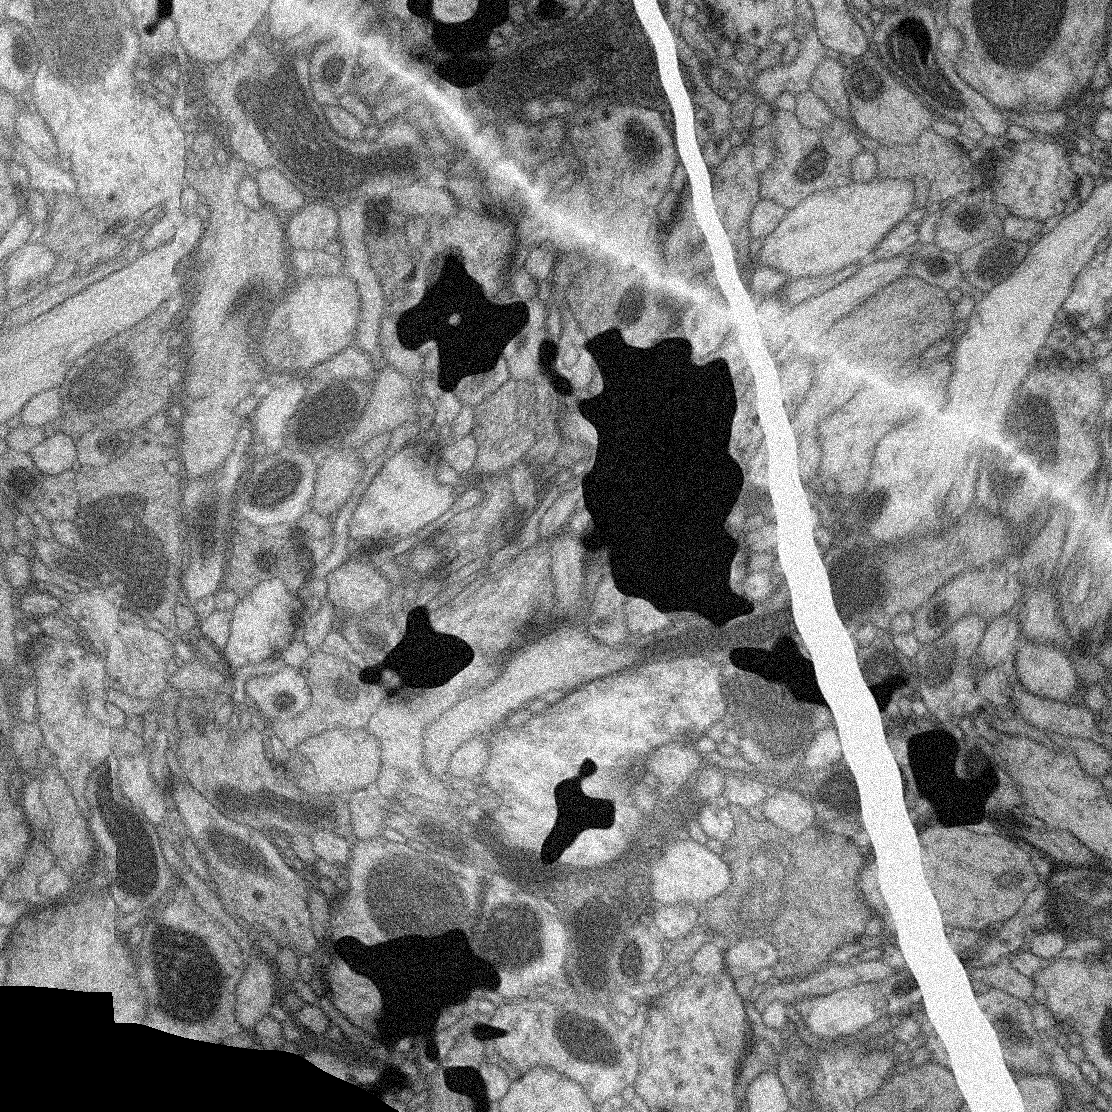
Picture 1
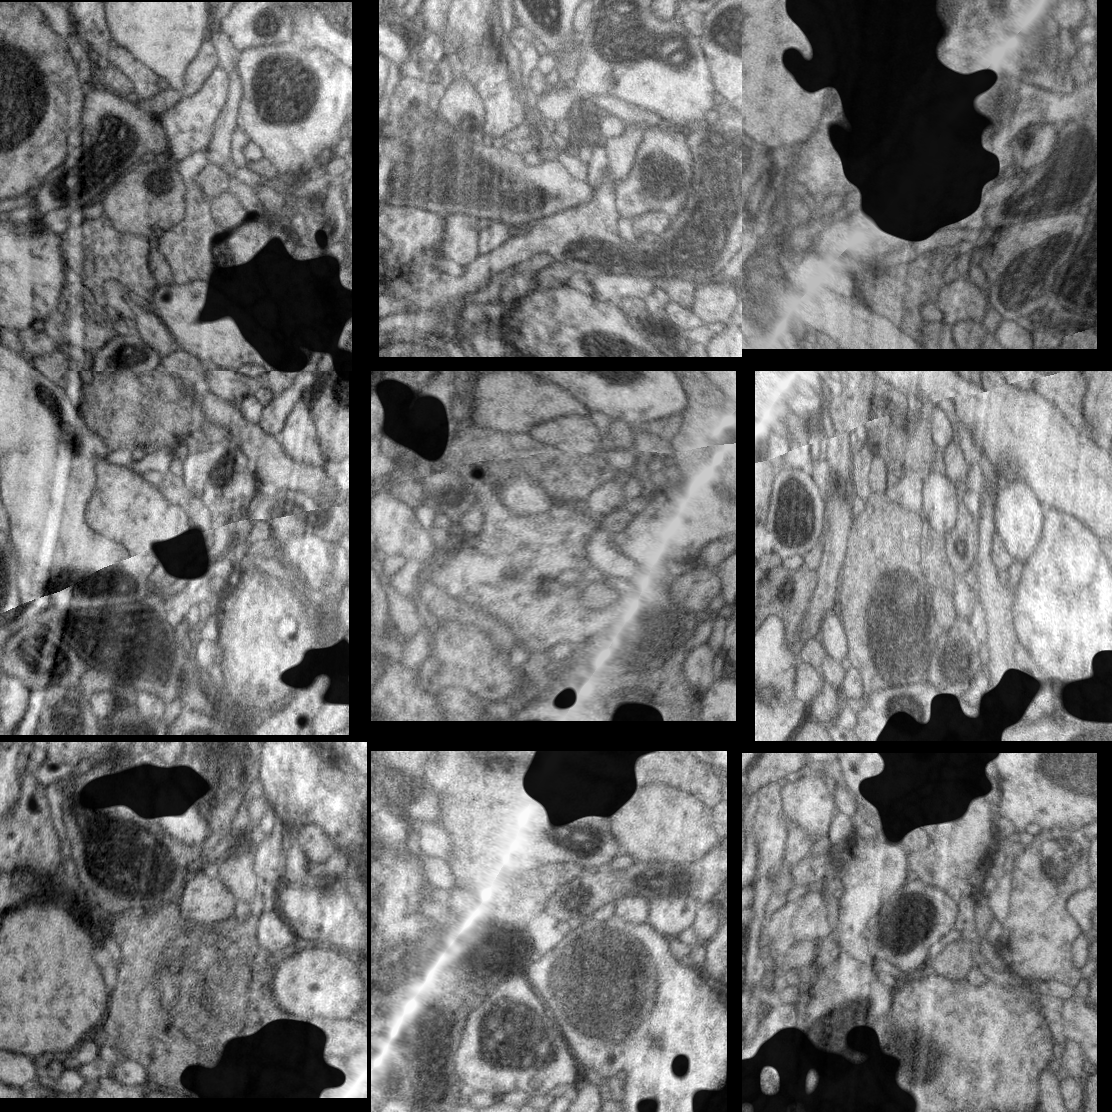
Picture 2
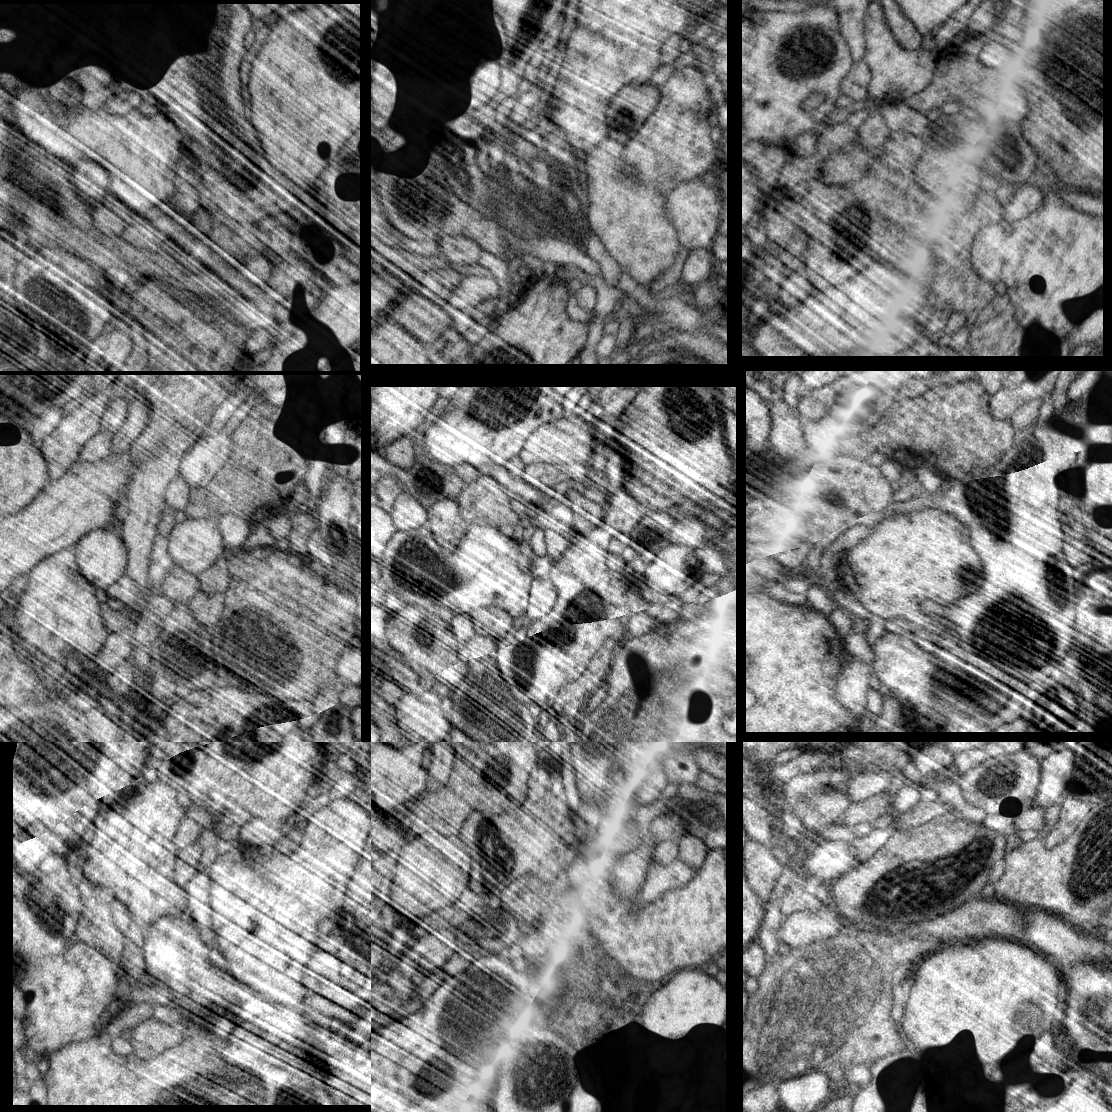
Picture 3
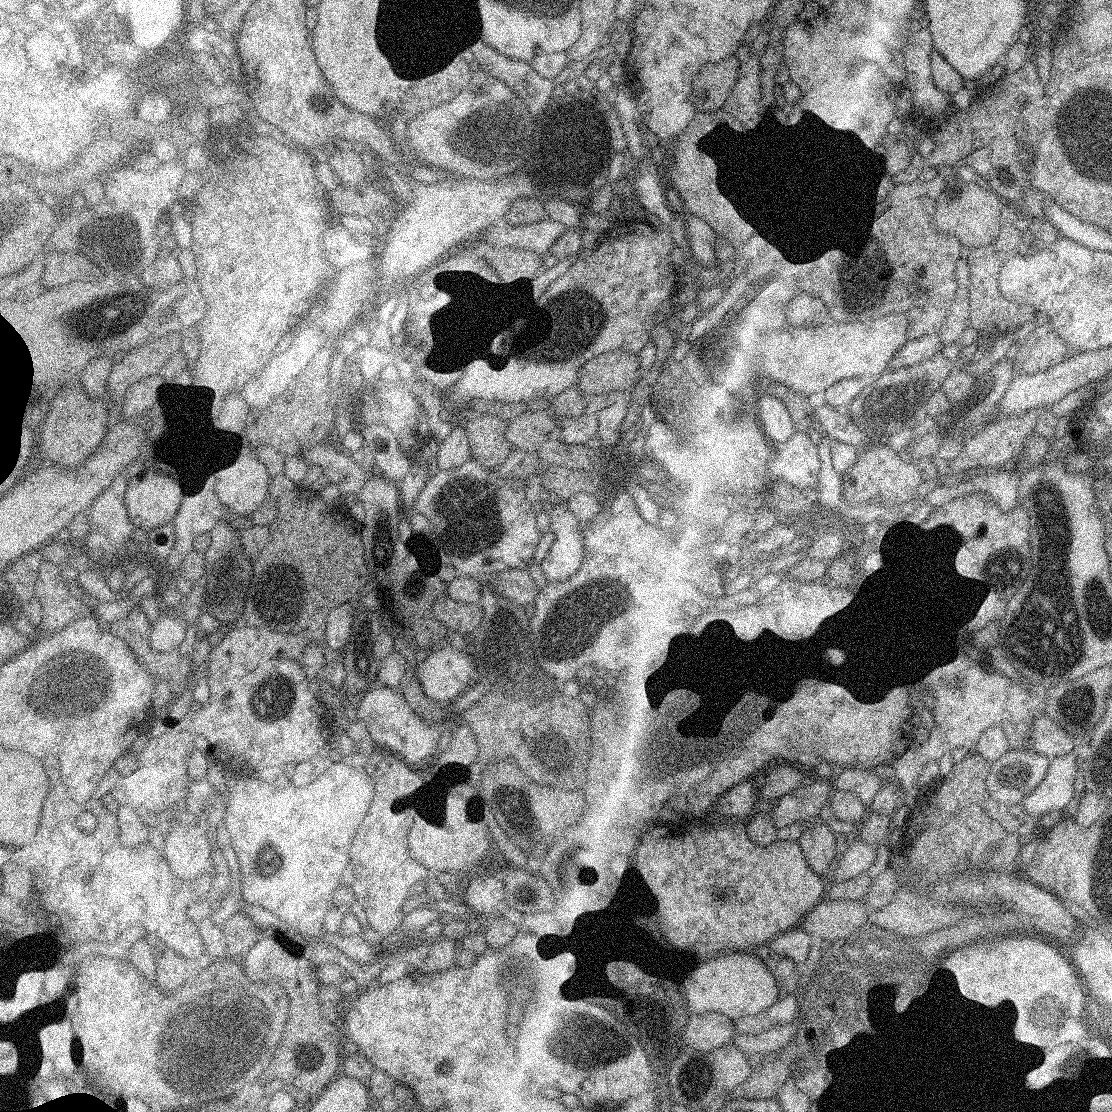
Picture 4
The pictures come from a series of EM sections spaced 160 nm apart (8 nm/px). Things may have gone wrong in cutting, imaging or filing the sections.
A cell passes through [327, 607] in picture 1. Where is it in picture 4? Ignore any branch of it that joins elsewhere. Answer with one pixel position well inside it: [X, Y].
[462, 749]

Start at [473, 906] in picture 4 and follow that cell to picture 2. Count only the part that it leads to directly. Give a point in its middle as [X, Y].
[673, 916]

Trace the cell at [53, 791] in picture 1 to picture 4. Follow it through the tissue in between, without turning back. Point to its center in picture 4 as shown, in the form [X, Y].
[172, 969]

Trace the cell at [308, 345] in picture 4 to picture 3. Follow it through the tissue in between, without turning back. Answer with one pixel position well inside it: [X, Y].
[204, 458]

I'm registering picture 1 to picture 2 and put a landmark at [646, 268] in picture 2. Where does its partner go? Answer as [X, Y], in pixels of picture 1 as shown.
[378, 175]

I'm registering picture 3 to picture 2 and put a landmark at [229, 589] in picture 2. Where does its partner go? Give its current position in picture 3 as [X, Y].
[812, 629]

